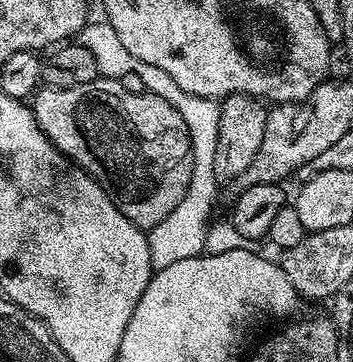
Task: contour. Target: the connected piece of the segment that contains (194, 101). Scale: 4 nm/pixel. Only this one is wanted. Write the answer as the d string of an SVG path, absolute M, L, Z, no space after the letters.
M88 22L77 37L78 43L93 54L97 64L98 75L108 80L117 80L122 75L132 71L144 82L146 91L153 92L165 98L181 114L185 126L189 130L191 139L191 171L190 184L185 192L185 197L173 208L172 213L162 219L157 226L148 231L147 242L152 269L159 271L165 266L171 266L184 258L195 257L204 251L204 240L211 222L209 218L213 202L217 194L219 181L213 171L216 164L217 134L219 133L219 100L210 100L208 96L198 96L186 92L165 72L142 58L133 58L129 50L125 50L121 38L117 38L117 30L106 22Z

